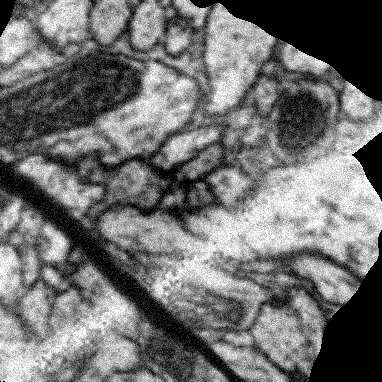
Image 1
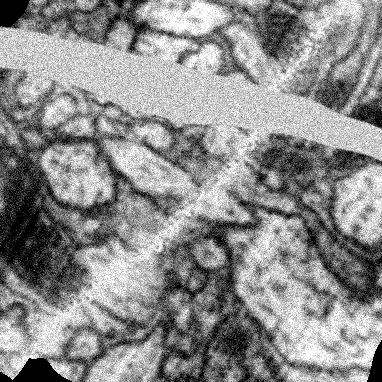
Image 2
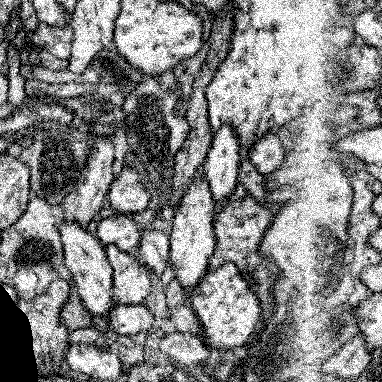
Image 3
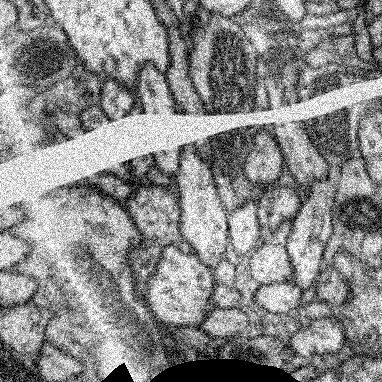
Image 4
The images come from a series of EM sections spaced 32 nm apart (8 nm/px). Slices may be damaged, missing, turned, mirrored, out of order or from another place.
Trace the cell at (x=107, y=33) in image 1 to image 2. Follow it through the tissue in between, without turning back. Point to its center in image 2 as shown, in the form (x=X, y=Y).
(x=7, y=336)

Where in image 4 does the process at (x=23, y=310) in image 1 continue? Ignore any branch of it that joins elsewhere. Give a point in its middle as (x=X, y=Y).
(x=330, y=288)

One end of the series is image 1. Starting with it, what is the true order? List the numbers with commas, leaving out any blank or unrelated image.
1, 4, 3, 2

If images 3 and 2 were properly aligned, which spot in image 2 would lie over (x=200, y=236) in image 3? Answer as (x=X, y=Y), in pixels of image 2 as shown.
(x=152, y=183)

